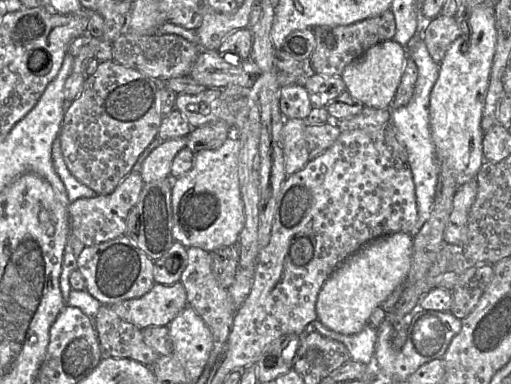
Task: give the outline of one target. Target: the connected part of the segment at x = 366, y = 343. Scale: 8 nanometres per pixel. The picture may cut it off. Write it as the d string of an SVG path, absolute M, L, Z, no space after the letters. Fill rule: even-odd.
M318 319L312 323L313 329L321 335L343 343L350 354L352 361L368 365L374 356L375 343L377 340L377 329L366 325L359 333L354 335L343 335L326 328Z

